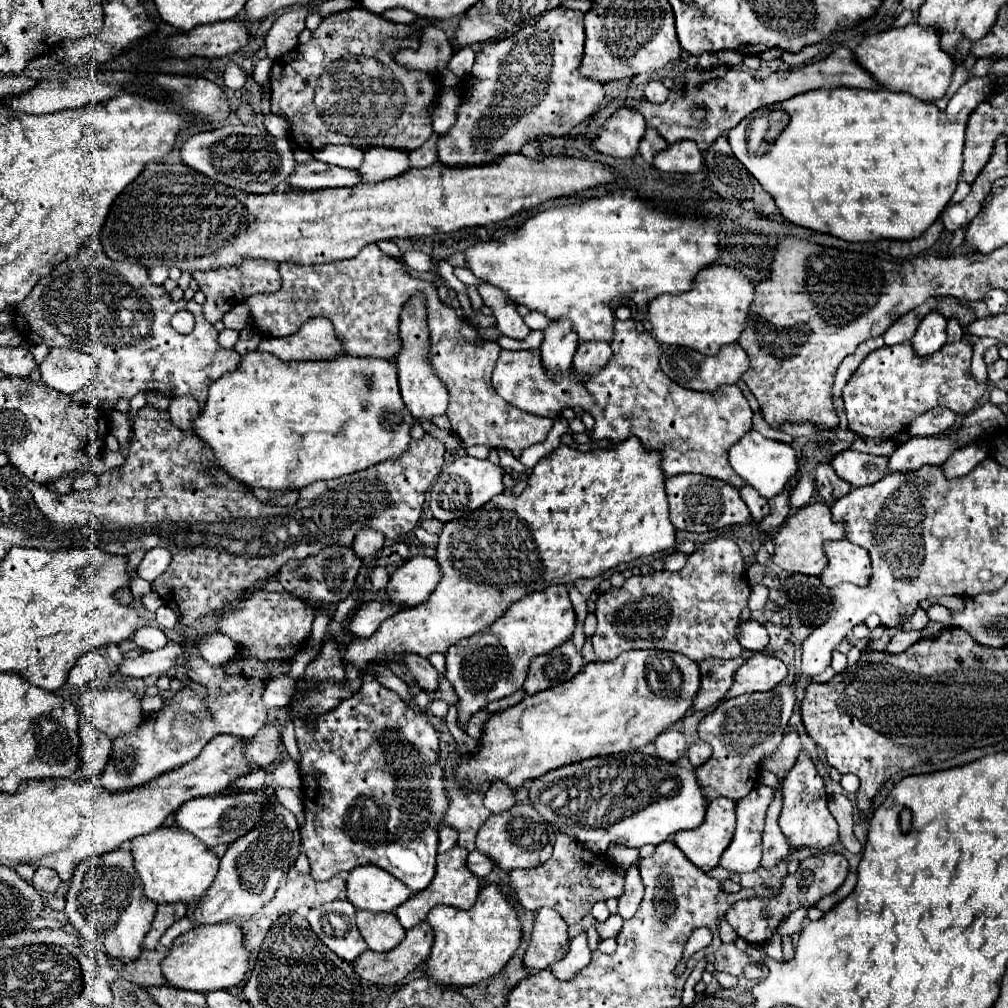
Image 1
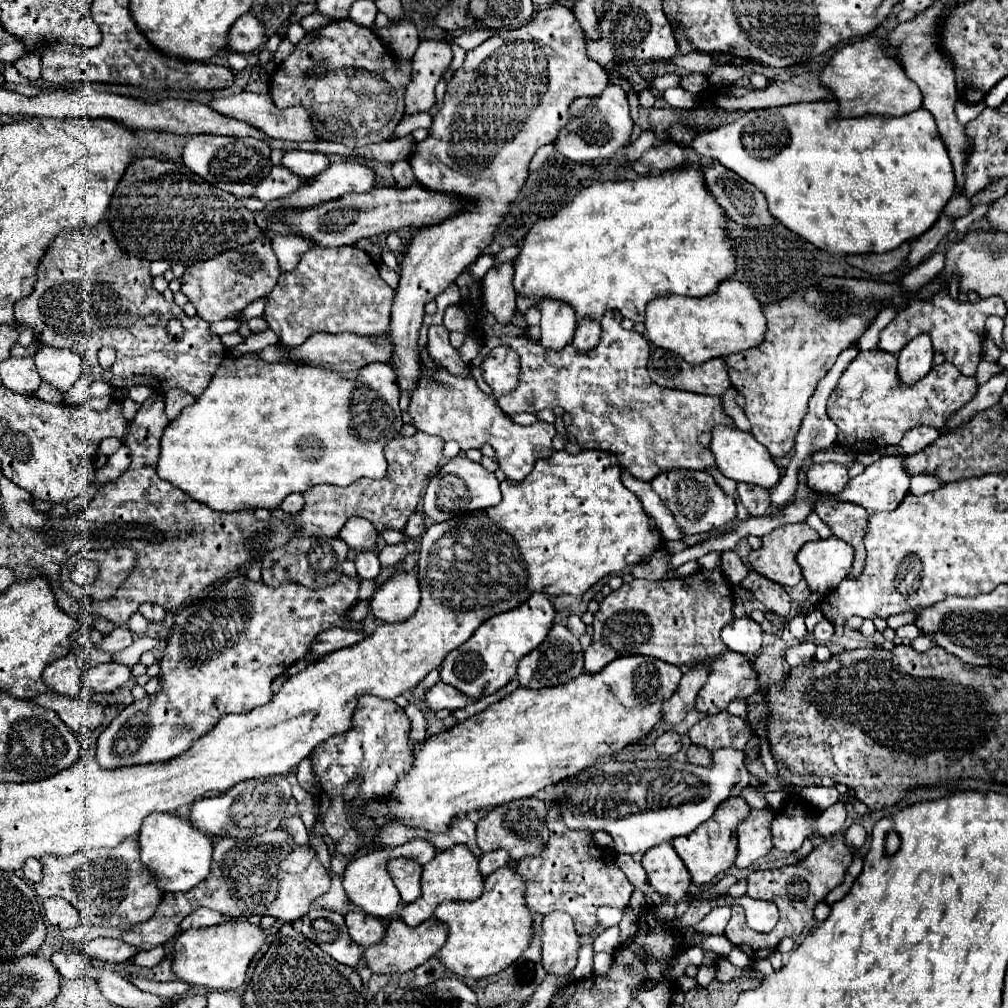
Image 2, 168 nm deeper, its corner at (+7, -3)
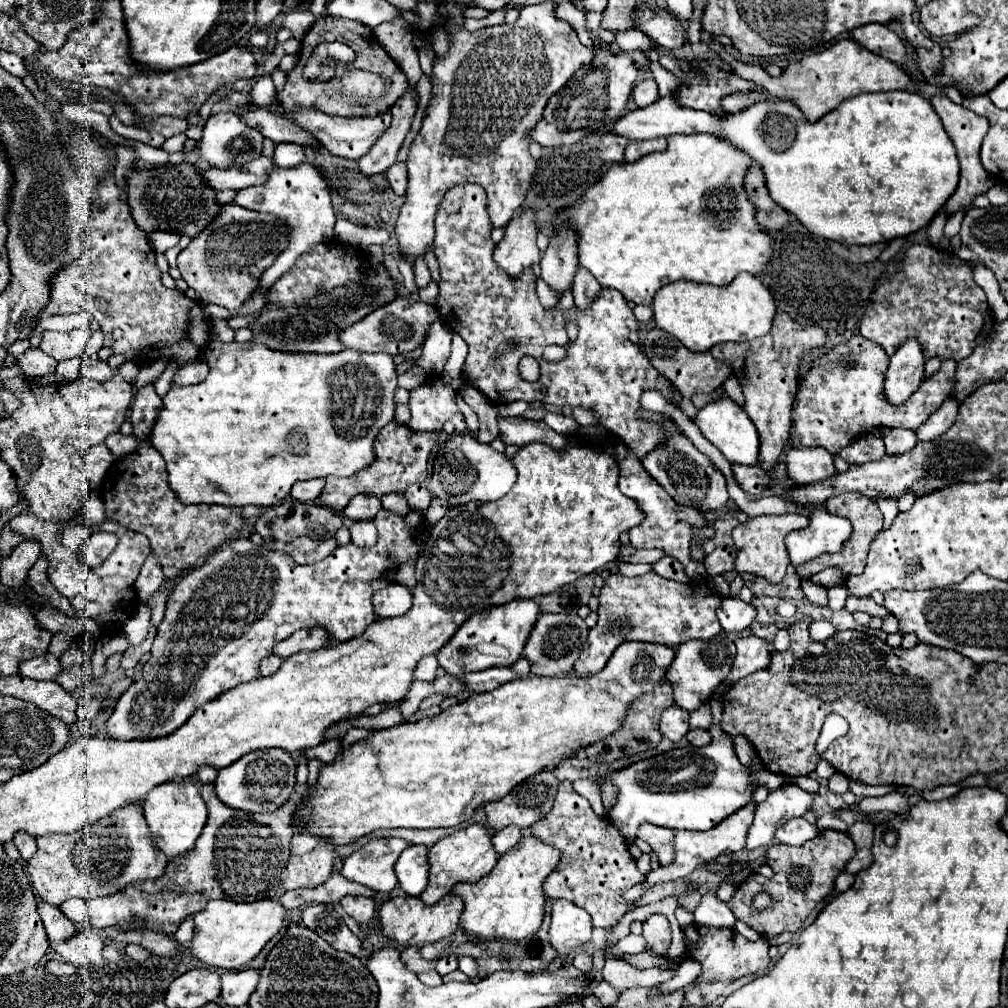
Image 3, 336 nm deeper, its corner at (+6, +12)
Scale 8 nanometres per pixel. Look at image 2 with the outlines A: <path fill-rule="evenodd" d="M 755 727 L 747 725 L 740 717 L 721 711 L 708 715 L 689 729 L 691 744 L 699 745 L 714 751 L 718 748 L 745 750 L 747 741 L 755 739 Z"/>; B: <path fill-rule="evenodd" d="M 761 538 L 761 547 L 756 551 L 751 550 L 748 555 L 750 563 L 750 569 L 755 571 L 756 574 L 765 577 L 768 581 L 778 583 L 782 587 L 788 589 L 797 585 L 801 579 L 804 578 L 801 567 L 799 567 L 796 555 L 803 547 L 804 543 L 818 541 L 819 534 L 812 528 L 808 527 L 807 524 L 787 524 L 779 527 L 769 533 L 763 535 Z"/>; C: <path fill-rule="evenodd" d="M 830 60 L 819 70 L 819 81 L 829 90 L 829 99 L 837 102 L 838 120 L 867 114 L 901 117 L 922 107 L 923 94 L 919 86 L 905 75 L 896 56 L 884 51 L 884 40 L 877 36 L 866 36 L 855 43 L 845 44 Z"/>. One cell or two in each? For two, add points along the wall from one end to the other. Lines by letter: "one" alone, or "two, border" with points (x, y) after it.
A: one
B: one
C: one

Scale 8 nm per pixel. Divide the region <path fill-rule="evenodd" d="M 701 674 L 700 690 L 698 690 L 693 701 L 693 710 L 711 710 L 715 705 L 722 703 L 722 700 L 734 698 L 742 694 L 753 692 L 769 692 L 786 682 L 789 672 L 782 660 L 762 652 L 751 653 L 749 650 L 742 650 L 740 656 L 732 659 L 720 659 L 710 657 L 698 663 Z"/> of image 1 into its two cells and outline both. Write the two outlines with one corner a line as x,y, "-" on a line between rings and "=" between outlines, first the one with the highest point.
742,650
740,656
732,659
720,659
710,657
701,660
698,667
701,674
700,690
698,690
693,701
693,710
711,710
715,705
725,700
726,694
733,685
733,676
737,668
746,664
753,653
749,650
=
762,652
753,653
746,664
737,668
732,688
725,699
753,692
769,692
786,682
789,672
782,660

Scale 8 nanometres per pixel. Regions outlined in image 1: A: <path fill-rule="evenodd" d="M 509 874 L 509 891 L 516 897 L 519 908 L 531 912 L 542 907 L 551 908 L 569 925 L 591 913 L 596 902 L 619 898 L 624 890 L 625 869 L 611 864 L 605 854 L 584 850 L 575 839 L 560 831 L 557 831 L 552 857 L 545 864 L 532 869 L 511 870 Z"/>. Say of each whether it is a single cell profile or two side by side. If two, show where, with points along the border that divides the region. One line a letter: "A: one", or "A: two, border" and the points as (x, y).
A: one

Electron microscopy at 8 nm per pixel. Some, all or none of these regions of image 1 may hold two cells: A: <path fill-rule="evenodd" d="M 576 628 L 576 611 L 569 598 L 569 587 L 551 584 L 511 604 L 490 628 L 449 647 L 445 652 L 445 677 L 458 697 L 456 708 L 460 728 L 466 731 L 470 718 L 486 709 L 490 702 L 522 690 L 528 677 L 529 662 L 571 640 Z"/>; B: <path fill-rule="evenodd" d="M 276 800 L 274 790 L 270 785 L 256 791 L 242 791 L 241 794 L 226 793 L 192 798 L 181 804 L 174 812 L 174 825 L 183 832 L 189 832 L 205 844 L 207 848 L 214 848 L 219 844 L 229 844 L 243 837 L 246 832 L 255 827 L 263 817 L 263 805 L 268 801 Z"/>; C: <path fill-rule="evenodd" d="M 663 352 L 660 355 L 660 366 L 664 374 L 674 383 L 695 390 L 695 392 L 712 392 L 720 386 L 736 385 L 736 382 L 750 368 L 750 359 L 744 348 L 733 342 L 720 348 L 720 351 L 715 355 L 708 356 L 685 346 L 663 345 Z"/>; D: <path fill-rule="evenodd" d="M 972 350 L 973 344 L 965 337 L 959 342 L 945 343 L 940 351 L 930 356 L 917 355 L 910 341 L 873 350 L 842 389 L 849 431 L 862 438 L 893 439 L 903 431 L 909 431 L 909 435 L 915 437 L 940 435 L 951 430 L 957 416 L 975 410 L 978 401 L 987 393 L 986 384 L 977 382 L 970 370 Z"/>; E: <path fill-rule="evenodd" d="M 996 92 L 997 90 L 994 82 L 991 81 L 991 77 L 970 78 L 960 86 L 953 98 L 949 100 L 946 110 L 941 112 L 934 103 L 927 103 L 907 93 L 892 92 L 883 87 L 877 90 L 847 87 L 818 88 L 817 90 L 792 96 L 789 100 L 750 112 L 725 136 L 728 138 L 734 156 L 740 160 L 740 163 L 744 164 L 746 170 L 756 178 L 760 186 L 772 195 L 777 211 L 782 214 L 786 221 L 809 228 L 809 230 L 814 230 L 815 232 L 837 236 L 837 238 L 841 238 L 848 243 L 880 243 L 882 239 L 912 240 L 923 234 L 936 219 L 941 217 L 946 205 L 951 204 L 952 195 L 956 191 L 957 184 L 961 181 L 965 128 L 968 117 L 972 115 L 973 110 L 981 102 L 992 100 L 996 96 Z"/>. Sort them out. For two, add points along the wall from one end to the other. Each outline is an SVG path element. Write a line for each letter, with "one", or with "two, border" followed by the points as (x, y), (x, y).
A: one
B: one
C: one
D: two, border (957, 415), (948, 407), (935, 406), (920, 413), (907, 426), (907, 430)
E: one

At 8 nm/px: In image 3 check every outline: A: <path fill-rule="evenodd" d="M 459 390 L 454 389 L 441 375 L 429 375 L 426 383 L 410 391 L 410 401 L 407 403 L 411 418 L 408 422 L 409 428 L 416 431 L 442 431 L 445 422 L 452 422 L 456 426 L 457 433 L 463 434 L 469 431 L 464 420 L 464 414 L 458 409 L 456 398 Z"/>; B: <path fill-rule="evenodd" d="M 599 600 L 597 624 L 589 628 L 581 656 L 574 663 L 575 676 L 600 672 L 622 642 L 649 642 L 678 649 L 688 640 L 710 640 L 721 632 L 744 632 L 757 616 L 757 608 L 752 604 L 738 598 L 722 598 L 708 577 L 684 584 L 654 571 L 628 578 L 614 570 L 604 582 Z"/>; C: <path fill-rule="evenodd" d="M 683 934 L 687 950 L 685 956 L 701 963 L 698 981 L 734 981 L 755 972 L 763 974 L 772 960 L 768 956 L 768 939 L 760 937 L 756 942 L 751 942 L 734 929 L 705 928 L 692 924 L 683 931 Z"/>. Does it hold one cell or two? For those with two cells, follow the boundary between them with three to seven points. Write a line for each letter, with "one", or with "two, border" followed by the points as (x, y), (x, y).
A: one
B: two, border (723, 598), (716, 611), (717, 620), (722, 631)
C: one

